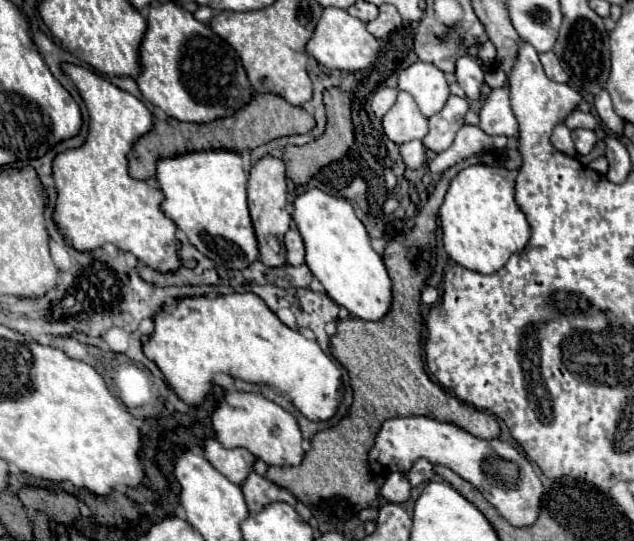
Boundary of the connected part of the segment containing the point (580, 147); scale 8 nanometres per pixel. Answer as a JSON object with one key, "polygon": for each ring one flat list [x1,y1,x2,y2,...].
{"polygon":[[575,129,575,131,571,133,571,137,573,137,575,149,577,149,579,155,587,155,587,153,593,149,595,141,597,141,595,133,589,131,589,129]]}

